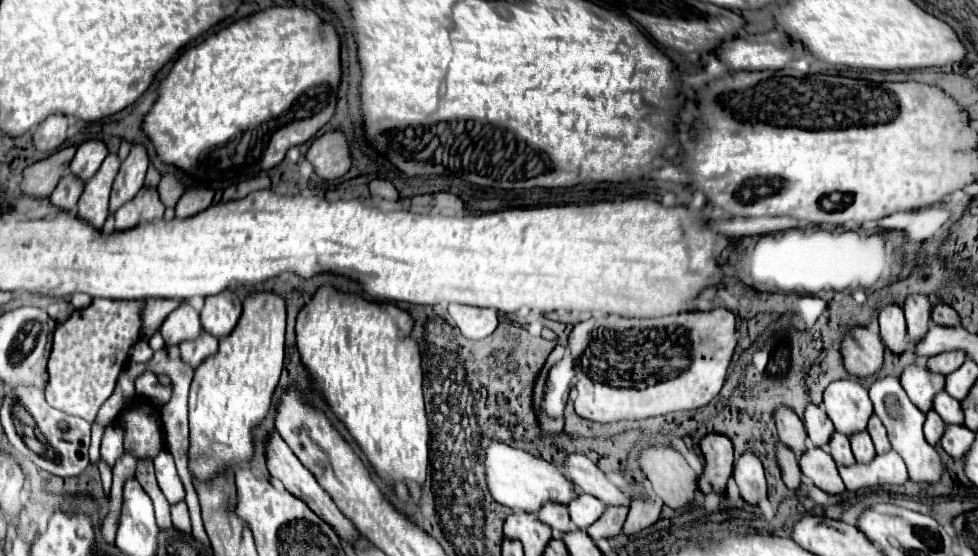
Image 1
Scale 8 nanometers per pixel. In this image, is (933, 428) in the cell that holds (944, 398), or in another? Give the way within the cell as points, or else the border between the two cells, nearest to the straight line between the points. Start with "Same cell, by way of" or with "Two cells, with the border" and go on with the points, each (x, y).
Two cells, with the border (932, 408), (936, 413), (938, 413), (938, 415), (942, 418), (942, 421), (944, 421), (944, 423), (947, 426)

